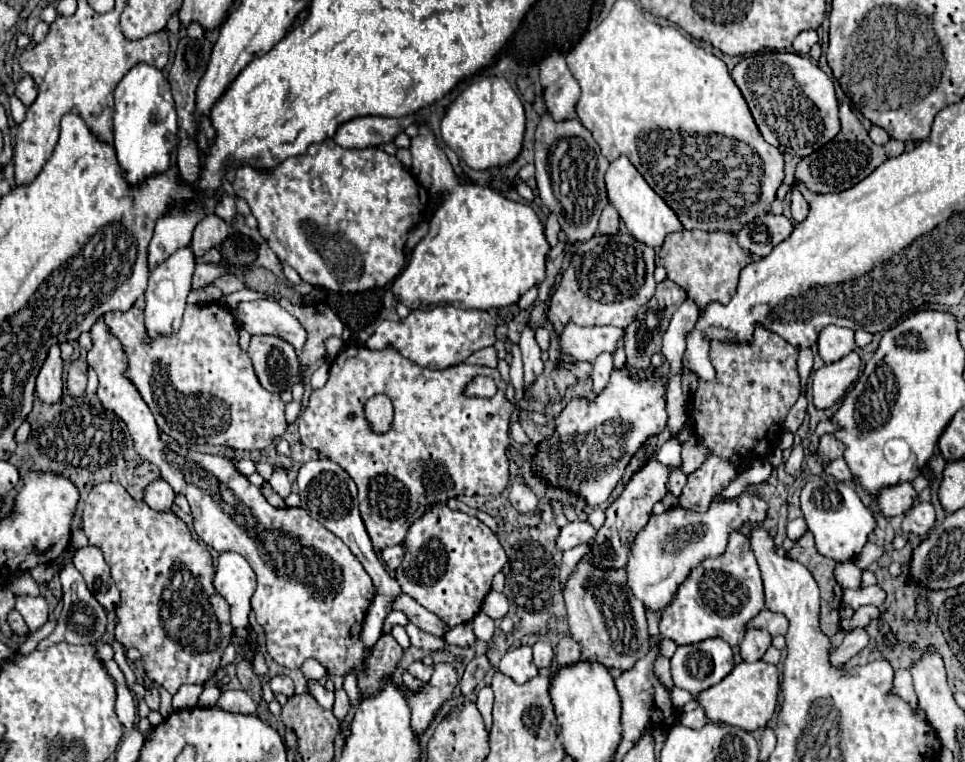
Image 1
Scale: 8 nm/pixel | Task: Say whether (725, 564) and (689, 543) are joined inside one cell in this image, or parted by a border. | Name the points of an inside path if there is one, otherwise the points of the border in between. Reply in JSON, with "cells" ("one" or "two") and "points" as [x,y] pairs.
{"cells":"two","points":[[659,612],[670,604],[678,587],[688,578],[692,569],[698,567],[704,559],[717,557],[724,553],[729,534],[737,530]]}

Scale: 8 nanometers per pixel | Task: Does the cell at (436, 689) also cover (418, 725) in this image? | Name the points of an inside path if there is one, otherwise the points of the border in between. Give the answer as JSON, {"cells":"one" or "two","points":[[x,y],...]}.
{"cells":"one","points":[[429,707]]}

